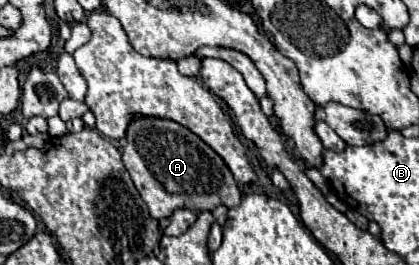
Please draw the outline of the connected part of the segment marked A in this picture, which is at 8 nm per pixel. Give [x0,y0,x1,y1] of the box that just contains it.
[122,117,240,219]

